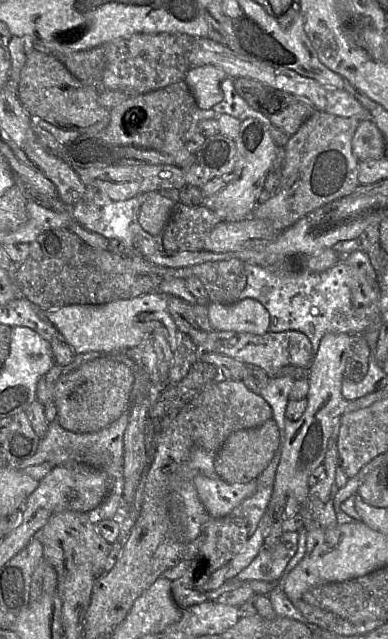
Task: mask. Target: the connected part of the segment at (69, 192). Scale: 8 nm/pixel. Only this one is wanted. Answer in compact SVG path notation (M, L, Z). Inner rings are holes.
M32 133L24 147L27 157L55 184L58 197L67 206L78 204L84 196L86 186L78 177L76 171L61 158L48 154L35 142Z

